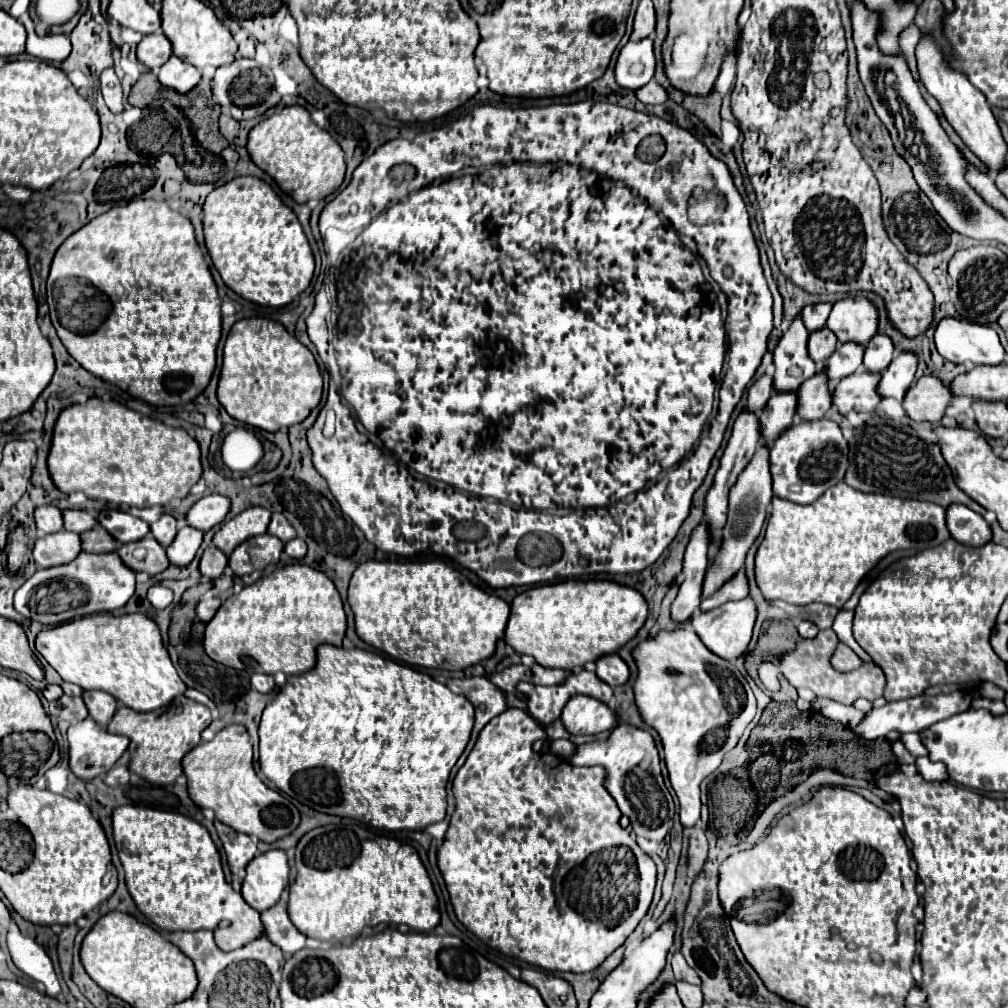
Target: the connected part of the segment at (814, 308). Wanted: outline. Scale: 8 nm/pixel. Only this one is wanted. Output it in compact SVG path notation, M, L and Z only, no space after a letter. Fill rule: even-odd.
M817 303L817 305L807 305L801 311L801 319L805 319L805 327L809 331L819 331L821 327L825 327L825 321L829 317L831 311L831 303Z

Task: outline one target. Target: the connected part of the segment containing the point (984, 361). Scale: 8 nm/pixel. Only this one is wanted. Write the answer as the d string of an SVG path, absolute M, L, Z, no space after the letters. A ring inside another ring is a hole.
M945 317L937 323L935 329L935 345L939 347L939 353L953 363L965 363L971 361L975 365L999 365L1005 359L1005 349L999 343L999 337L995 333L995 329L979 325L979 323L971 323L971 321L963 321L963 319L955 319L955 317Z

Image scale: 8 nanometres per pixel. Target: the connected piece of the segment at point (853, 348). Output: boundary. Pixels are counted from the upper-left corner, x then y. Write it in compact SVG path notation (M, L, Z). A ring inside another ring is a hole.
M843 343L839 345L839 349L823 363L823 369L817 373L825 373L829 379L829 385L837 385L837 381L841 381L843 377L855 373L857 369L861 369L861 359L863 359L863 345L857 343Z

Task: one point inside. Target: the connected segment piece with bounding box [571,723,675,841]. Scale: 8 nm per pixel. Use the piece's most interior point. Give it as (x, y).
(633, 778)

